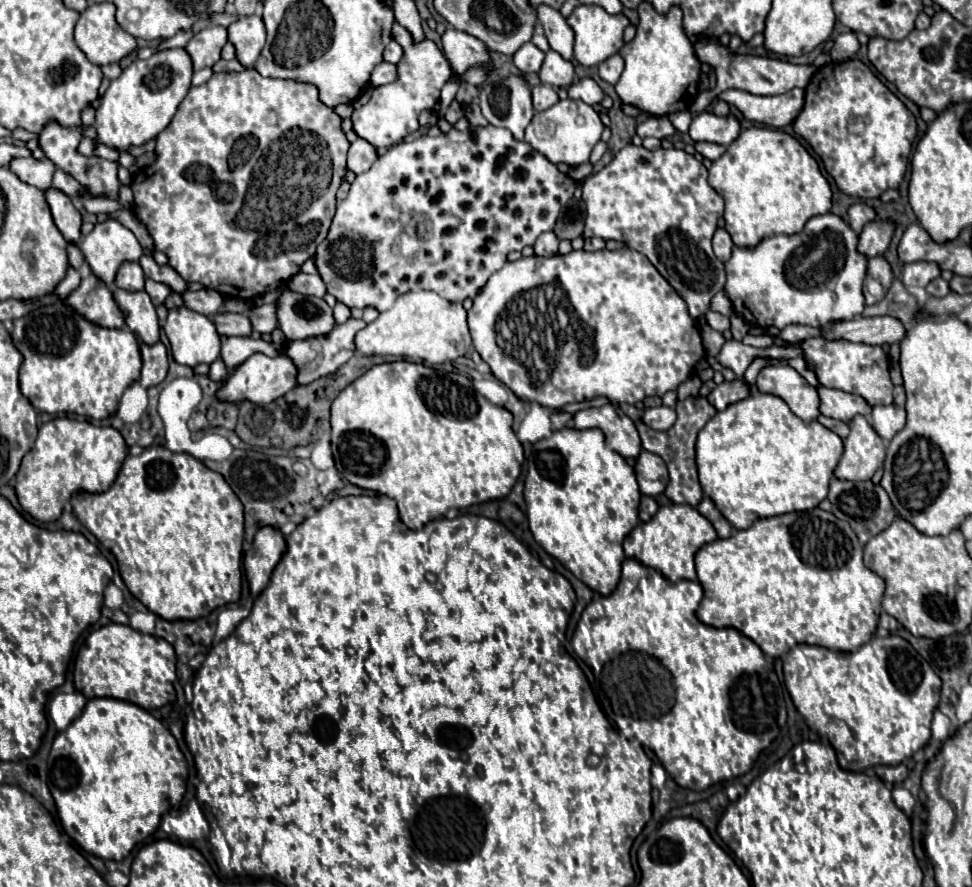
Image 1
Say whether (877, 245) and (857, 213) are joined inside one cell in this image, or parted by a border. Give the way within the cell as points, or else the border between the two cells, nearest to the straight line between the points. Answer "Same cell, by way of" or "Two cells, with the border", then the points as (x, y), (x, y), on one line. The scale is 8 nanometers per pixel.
Two cells, with the border (858, 235), (860, 235), (860, 232), (862, 232), (866, 224), (869, 224), (870, 222), (875, 222), (878, 219)

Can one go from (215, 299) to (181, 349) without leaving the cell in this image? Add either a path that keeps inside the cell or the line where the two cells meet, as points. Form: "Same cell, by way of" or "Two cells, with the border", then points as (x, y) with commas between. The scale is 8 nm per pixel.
Two cells, with the border (184, 305), (185, 307), (191, 308), (193, 311), (200, 312), (200, 314), (205, 314), (206, 316), (212, 318)

